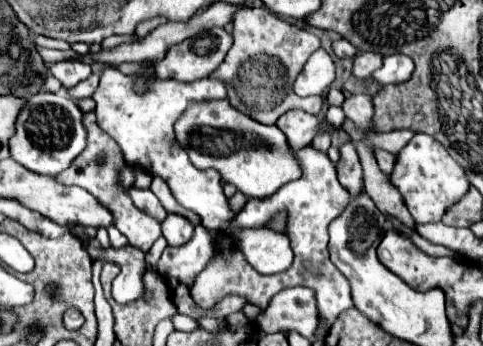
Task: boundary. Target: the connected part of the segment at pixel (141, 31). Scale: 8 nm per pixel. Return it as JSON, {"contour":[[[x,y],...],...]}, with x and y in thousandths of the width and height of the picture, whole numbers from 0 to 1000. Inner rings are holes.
{"contour":[[[317,49],[317,55],[308,55],[308,61],[292,61],[292,66],[284,72],[284,84],[280,84],[280,101],[304,101],[308,90],[317,90],[325,72],[337,72],[337,66],[346,66],[342,49]]]}

